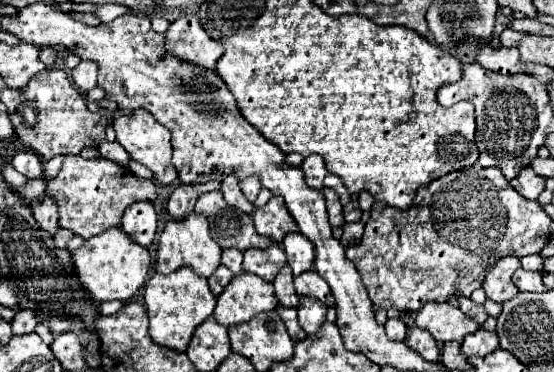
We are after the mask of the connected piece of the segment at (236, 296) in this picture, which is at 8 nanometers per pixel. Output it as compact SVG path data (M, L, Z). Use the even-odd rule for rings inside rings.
M241 272L233 276L233 282L225 286L225 290L217 296L217 306L213 316L225 328L233 324L241 324L257 316L259 312L273 310L277 306L277 298L273 292L273 284L257 278L255 274Z

